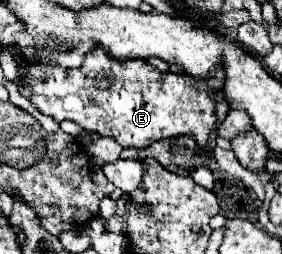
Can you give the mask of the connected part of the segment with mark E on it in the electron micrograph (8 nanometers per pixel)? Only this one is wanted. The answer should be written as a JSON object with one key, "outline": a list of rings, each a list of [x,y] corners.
{"outline":[[[100,46],[92,50],[84,64],[76,70],[64,70],[60,66],[52,66],[46,62],[34,62],[26,64],[28,78],[24,78],[26,88],[22,94],[38,108],[42,114],[52,116],[56,122],[72,120],[78,126],[100,134],[100,136],[112,136],[120,146],[124,148],[148,148],[152,142],[162,138],[176,138],[176,136],[190,136],[196,140],[196,144],[206,150],[210,142],[210,132],[214,128],[216,116],[214,106],[216,102],[210,98],[212,92],[218,92],[222,88],[222,70],[214,72],[214,78],[206,80],[194,80],[188,74],[174,74],[174,72],[160,72],[146,60],[118,60],[108,56]]]}

